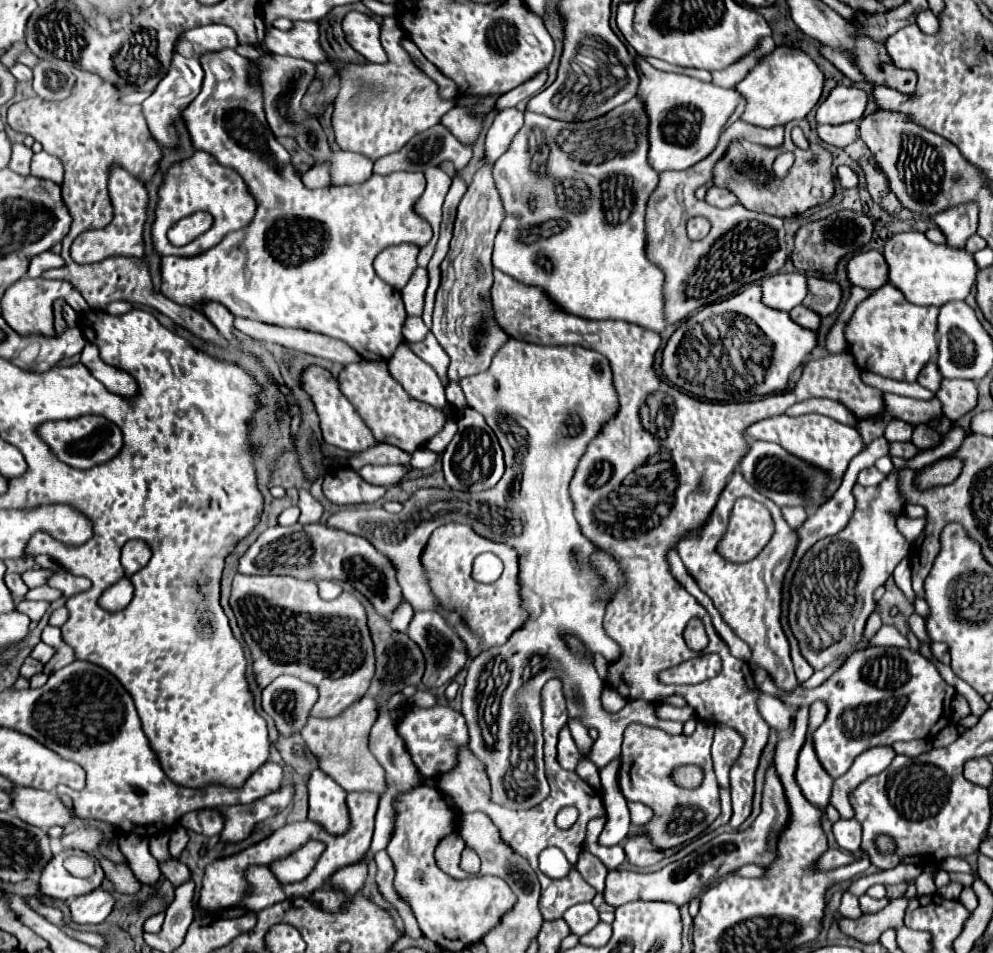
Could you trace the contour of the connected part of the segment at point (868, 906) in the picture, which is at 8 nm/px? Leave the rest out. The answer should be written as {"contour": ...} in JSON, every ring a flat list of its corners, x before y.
{"contour":[[861,895,859,903,861,903,861,911,863,913,877,913,877,911,881,911,889,903,889,899,885,897,885,899,877,901,877,899,871,899,869,895]]}

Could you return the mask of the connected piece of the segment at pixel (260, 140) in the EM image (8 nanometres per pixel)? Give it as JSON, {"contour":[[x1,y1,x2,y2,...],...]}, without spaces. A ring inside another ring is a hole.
{"contour":[[221,49,221,51,213,51,213,53,203,53,201,55,201,65,205,69,205,81,203,81,203,91,195,97,195,103,191,103,191,107,187,107,187,115,183,115,185,123,187,123,187,129,191,139,193,139,193,145,195,149,199,151,207,151,209,155,213,155,221,165,225,167,233,167,241,177,243,181,247,183,251,195,255,197,257,201,257,213,255,213,255,219,235,231,235,233,229,233,219,245,211,247,209,251,201,253,201,255,195,255,195,257,163,257,161,261,161,269,163,269,163,285,161,285,161,293,179,303,179,305,187,305,187,307,193,307,193,309,201,309,205,303,221,303,223,307,227,307,233,317,245,317,245,319,253,319,253,321,261,321,261,323,267,323,267,325,277,325,277,327,297,327,297,329,307,329,307,331,315,331,315,333,323,333,323,335,329,335,329,337,335,337,335,339,341,339,345,341,347,345,351,345,363,359,369,359,369,361,387,361,395,349,401,345,403,341,403,335,401,335,401,327,405,323,405,307,403,307,403,301,401,301,401,295,397,289,393,289,391,285,387,285,383,279,379,279,375,275,375,269,373,269,373,259,379,251,383,251,383,247,387,245,395,245,395,243,415,243,415,245,423,245,427,243,427,239,431,239,431,227,427,225,427,221,423,221,417,213,415,213,415,201,419,199,419,195,423,195,425,191,425,177,423,173,405,173,405,171,399,171,399,173,389,173,389,175,371,175,371,179,367,179,365,183,357,183,357,185,341,185,341,187,323,187,323,189,307,189,301,179,295,175,293,171,293,163,289,159,289,153,285,151,283,145,279,145,275,141,275,135,273,131,269,129,267,125,267,119,265,119,265,111,263,111,263,87,259,87,259,83,251,83,251,77,247,73,247,69,253,67,253,61,239,55,235,49],[209,57,219,57,223,59,231,69,233,69,233,79,229,81,219,81,215,79,215,75,211,73,209,69]]}

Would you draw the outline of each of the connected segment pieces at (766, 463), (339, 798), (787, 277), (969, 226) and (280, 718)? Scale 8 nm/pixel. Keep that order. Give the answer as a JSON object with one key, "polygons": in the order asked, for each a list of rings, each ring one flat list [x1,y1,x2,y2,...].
{"polygons":[[[751,441,751,449,739,467,743,477,779,507,803,507,807,515,813,515,819,505,825,503,823,489,827,487,829,477,821,469,811,467,803,459,799,461,795,455,771,441]],[[315,769,307,783,309,819,319,823,329,835,345,835,350,818,345,807,347,793,325,771]],[[777,273,761,283,763,303,779,311,791,311,801,305,807,297,807,275,805,273]],[[961,203,953,205,947,211,939,211,935,215,935,223,945,233,947,243,953,247,965,247,965,241,977,231,977,203]],[[279,677,263,689,263,711,275,721,277,731,285,737,299,733,315,701,315,687,295,677]]]}

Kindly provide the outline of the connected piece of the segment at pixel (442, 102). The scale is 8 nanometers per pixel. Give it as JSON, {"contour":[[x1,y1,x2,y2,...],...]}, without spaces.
{"contour":[[383,17,381,23,381,43,389,55,389,63,385,65,351,65,351,63,339,63,337,73,341,77,341,95,335,99,335,113,333,113,333,129,335,129,335,141,343,151,361,153,375,162,389,153,399,151,411,137,417,133,427,131,429,127,437,125,441,117,455,107,455,99,441,99,437,93,437,83,429,79,415,63,411,61,409,53,401,47,403,29,397,17]]}

